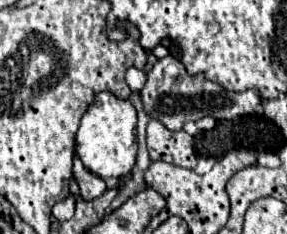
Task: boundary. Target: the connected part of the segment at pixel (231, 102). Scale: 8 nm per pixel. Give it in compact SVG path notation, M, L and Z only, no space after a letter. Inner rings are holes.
M171 55L159 59L155 67L147 73L147 83L141 89L143 95L143 107L145 111L159 119L167 129L181 129L187 121L199 121L201 117L215 117L215 119L235 119L241 115L249 115L255 111L255 107L261 105L261 97L257 91L249 89L243 93L231 93L225 91L221 85L207 81L203 73L189 75L183 63Z

